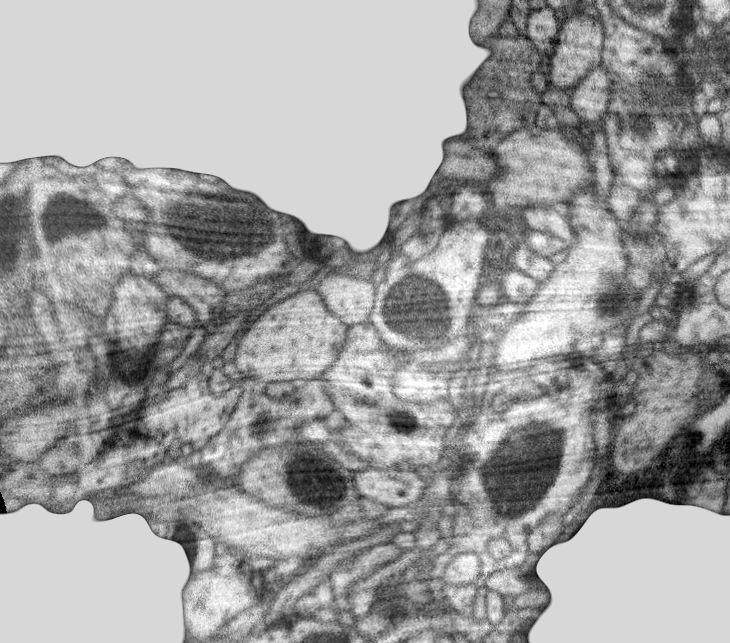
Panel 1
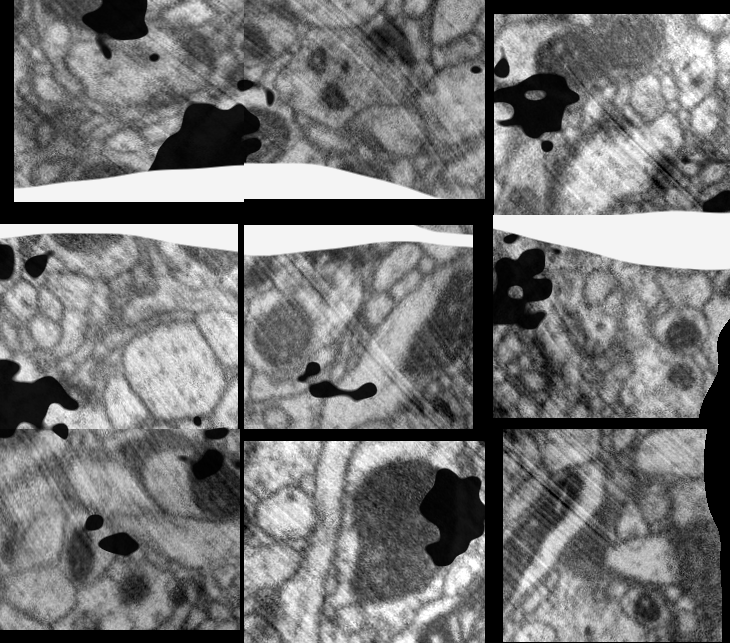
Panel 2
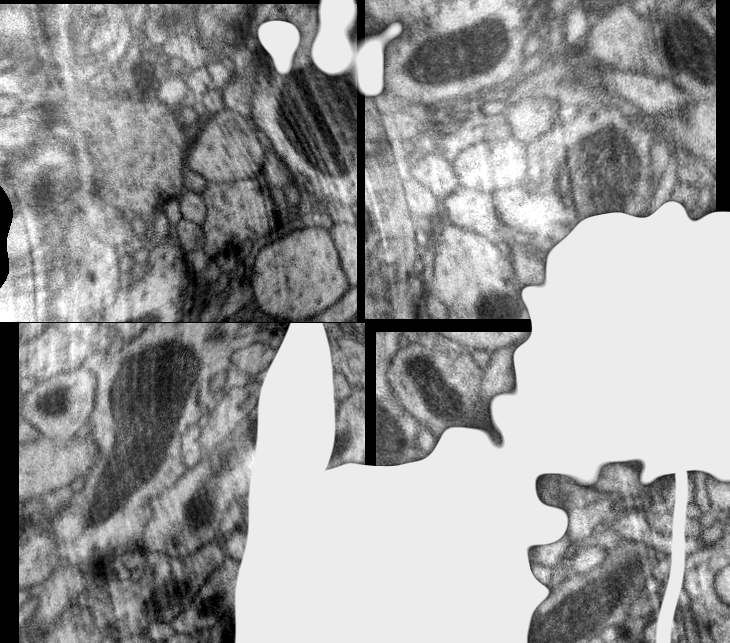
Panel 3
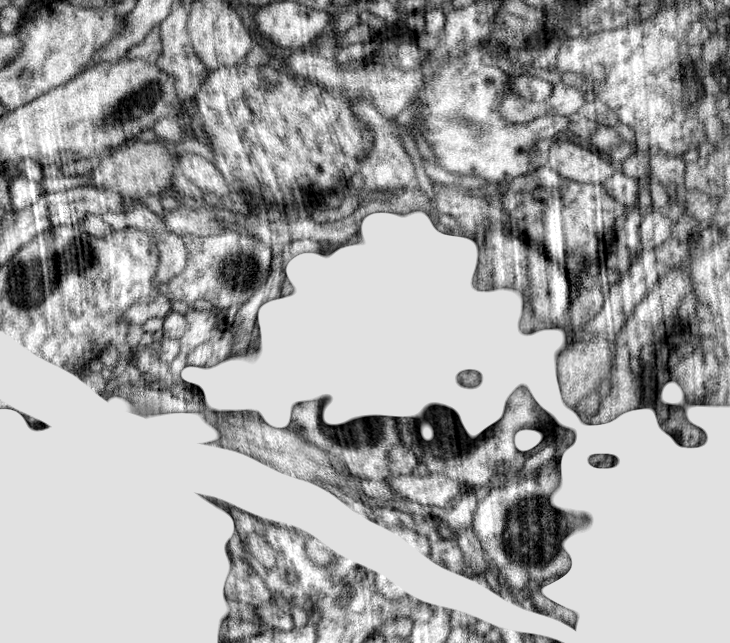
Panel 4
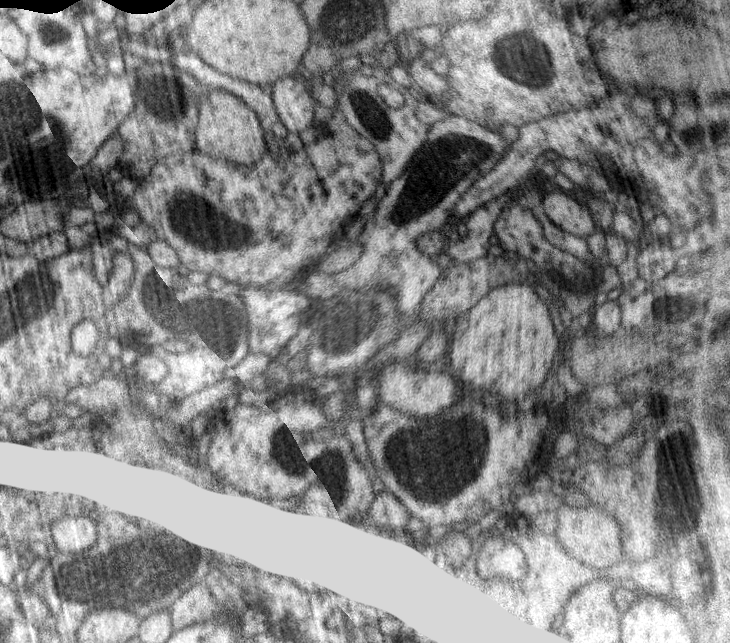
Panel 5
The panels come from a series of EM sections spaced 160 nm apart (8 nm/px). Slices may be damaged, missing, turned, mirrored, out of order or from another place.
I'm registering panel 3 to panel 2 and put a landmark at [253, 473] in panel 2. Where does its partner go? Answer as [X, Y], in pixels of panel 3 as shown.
[37, 359]

